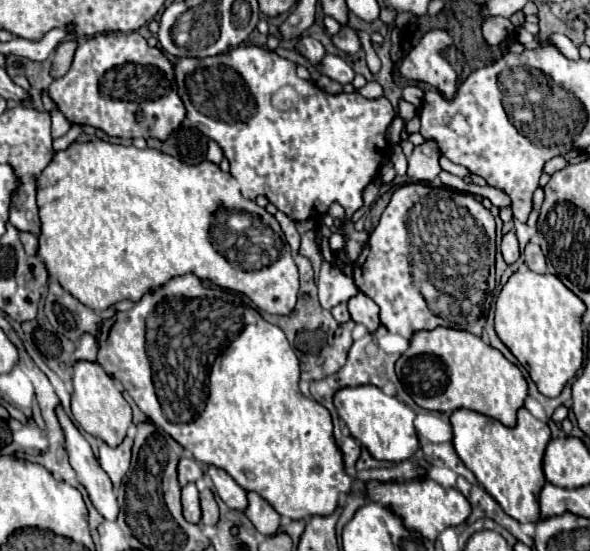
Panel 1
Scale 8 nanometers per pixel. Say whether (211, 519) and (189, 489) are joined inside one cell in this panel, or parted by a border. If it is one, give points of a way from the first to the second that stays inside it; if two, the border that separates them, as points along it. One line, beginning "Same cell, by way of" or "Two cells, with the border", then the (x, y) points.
Two cells, with the border (196, 482), (198, 492), (200, 493), (200, 524)

